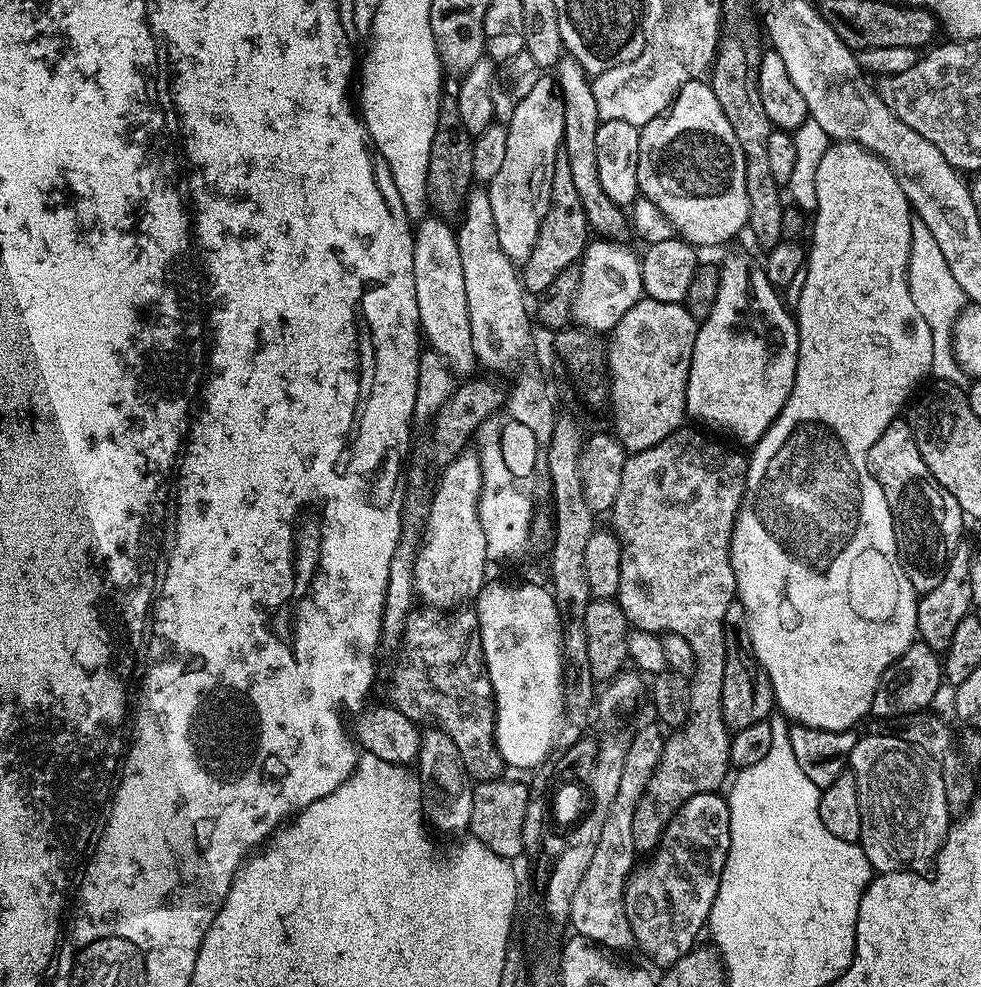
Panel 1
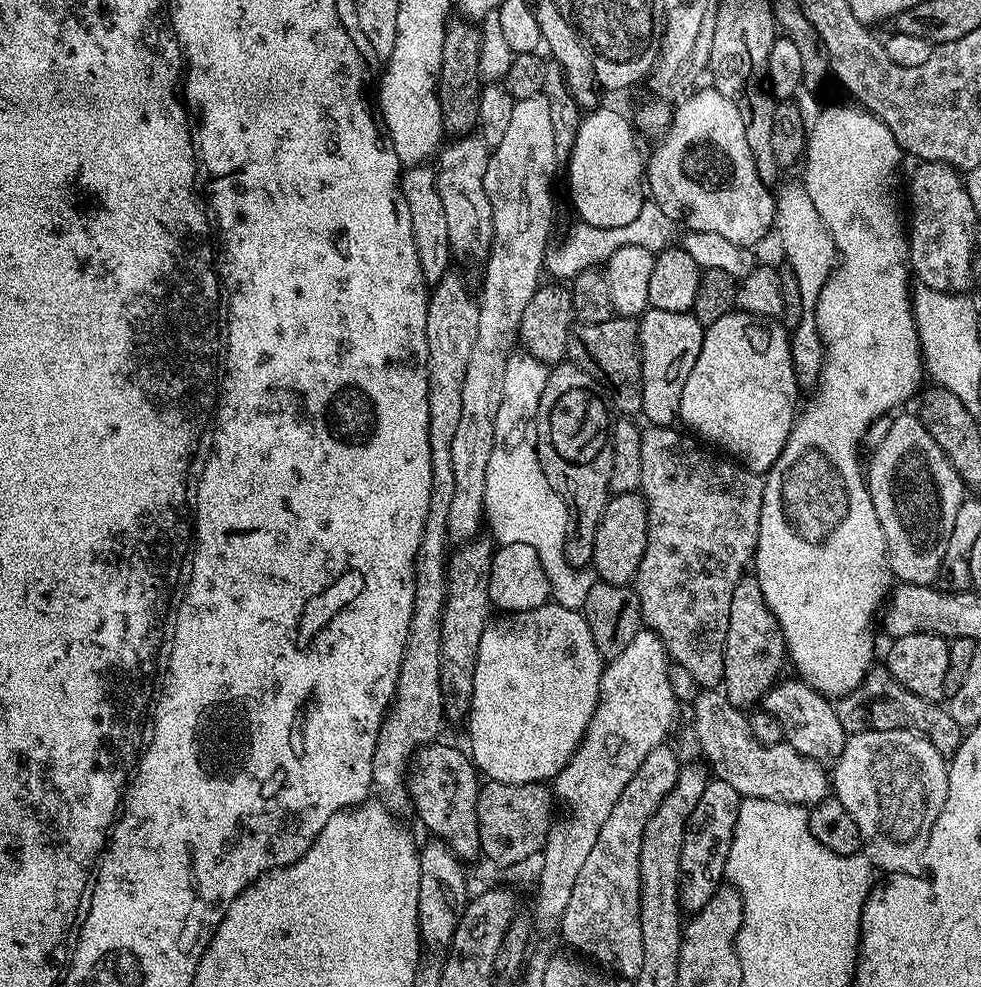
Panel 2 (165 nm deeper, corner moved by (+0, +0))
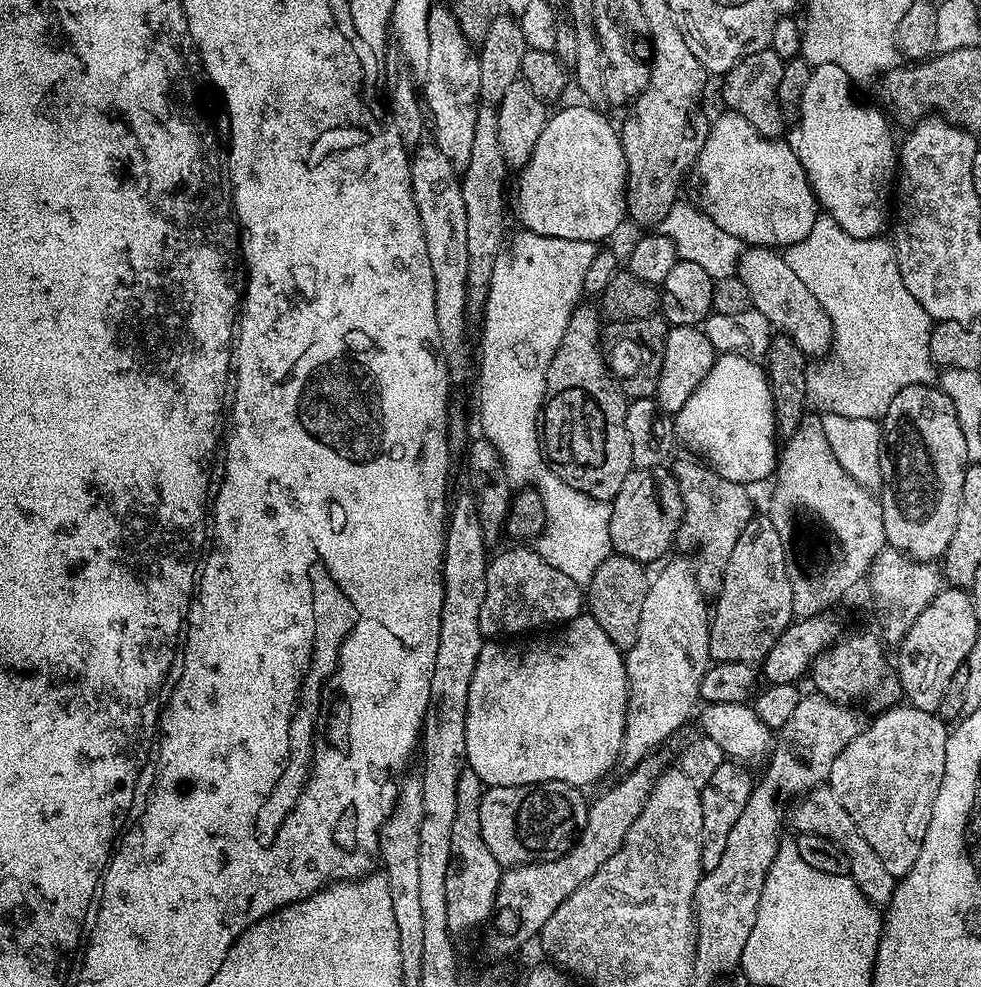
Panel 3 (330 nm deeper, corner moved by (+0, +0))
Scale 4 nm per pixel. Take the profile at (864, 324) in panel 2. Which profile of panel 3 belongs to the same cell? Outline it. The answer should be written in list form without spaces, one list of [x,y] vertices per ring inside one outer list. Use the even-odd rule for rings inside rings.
[[[815,65],[806,82],[806,90],[802,90],[798,117],[800,137],[794,140],[794,147],[802,162],[802,170],[806,170],[806,178],[816,195],[817,205],[854,238],[870,239],[879,237],[884,232],[882,230],[888,216],[890,220],[890,197],[894,192],[894,177],[898,171],[898,144],[892,141],[889,117],[863,104],[856,97],[855,91],[857,89],[842,66]]]

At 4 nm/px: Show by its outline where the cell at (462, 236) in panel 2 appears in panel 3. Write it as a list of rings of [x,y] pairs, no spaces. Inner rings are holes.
[[[433,3],[427,22],[430,33],[430,54],[422,70],[422,100],[430,117],[430,136],[450,158],[457,170],[470,162],[470,149],[474,143],[474,121],[482,103],[479,94],[479,58],[473,45],[462,34],[454,14],[447,3]]]

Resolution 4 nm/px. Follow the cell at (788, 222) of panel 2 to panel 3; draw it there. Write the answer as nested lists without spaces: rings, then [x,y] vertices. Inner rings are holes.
[[[826,214],[817,215],[814,226],[802,242],[794,243],[791,247],[785,249],[784,257],[788,266],[795,272],[797,277],[803,281],[807,289],[811,291],[820,302],[826,314],[830,317],[833,326],[833,344],[829,355],[811,363],[807,370],[806,376],[806,394],[805,405],[815,413],[825,415],[828,413],[838,414],[844,418],[866,418],[879,421],[883,419],[887,410],[890,408],[890,403],[894,400],[896,394],[900,393],[908,386],[912,385],[933,385],[938,378],[938,368],[930,354],[930,338],[934,321],[926,310],[922,308],[922,304],[918,302],[910,290],[907,290],[905,283],[902,280],[901,271],[898,270],[895,247],[888,241],[884,241],[883,237],[872,237],[870,239],[858,239],[848,234],[838,226],[838,222],[827,216]]]

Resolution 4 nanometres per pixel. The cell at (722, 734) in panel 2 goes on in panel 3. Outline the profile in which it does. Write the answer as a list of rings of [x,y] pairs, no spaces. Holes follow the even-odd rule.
[[[831,786],[814,788],[799,797],[791,805],[790,824],[791,827],[793,824],[797,828],[795,830],[797,833],[818,834],[822,838],[834,842],[834,846],[838,846],[848,859],[848,875],[856,883],[858,890],[862,890],[862,894],[872,904],[887,906],[896,889],[897,877],[891,876],[886,870],[886,866],[882,866],[882,858],[878,858],[878,854],[874,854],[870,842],[866,842],[866,838],[862,838],[862,834],[854,826],[854,818],[850,818],[850,814],[846,814],[846,806],[842,806],[840,795]]]

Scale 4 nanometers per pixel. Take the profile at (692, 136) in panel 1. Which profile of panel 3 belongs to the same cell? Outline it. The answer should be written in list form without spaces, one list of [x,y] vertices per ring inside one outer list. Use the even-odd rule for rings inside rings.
[[[728,110],[711,121],[706,142],[692,165],[690,176],[696,179],[695,203],[712,219],[714,226],[722,226],[722,230],[738,238],[741,245],[785,250],[794,243],[802,242],[814,226],[818,215],[816,195],[806,178],[806,170],[802,170],[795,147],[784,142],[780,138],[758,134],[746,118]]]

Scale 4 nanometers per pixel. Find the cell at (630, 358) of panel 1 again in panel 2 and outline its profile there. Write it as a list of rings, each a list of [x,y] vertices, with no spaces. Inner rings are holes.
[[[649,307],[639,317],[638,327],[640,369],[644,379],[643,415],[648,415],[652,424],[675,425],[680,415],[686,378],[690,378],[694,362],[698,362],[698,350],[702,350],[705,325],[700,324],[691,312],[671,312]]]

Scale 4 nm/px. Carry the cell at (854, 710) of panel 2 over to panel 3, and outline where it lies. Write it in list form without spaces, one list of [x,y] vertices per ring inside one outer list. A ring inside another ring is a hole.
[[[852,632],[841,635],[836,643],[831,644],[820,656],[816,657],[812,662],[810,669],[810,681],[817,693],[831,700],[835,700],[841,704],[851,705],[852,700],[865,700],[870,707],[873,708],[873,713],[879,714],[885,708],[894,708],[901,703],[902,693],[900,690],[900,682],[896,679],[896,673],[890,667],[890,660],[884,657],[885,647],[882,645],[882,640],[879,635],[876,636],[872,632]]]

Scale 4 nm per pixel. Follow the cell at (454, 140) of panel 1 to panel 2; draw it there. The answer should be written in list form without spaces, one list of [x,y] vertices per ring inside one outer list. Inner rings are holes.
[[[467,18],[449,19],[444,26],[438,95],[445,133],[470,134],[477,129],[479,98],[482,89],[479,72],[479,54],[482,47],[480,33],[481,29]]]

